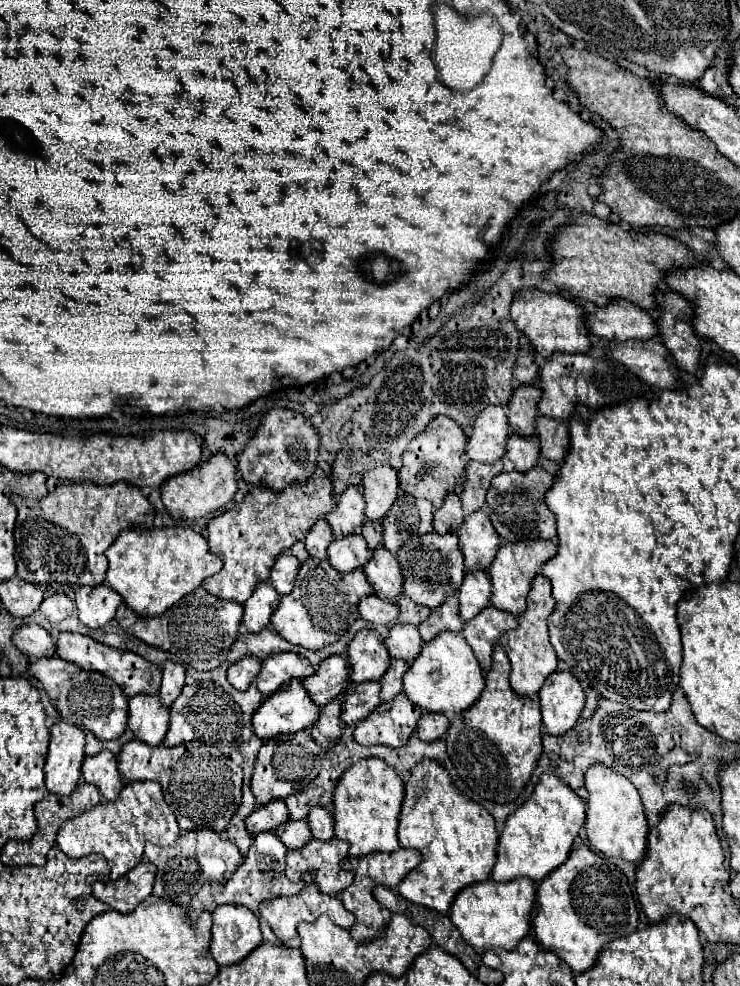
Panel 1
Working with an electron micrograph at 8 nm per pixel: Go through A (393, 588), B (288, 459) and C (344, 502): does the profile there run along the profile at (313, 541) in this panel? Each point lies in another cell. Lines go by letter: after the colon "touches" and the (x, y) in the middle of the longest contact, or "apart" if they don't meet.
A: apart
B: apart
C: touches (329, 526)

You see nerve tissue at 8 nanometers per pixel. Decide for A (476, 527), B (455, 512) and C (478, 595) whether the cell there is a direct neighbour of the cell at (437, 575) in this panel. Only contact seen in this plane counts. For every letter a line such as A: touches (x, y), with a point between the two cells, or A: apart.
A: touches (460, 550)
B: touches (444, 532)
C: touches (461, 583)

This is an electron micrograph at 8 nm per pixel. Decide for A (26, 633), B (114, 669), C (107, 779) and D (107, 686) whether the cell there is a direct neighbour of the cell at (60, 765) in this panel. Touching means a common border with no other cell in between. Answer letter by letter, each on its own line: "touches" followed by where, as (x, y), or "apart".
A: apart
B: apart
C: touches (80, 767)
D: touches (73, 724)

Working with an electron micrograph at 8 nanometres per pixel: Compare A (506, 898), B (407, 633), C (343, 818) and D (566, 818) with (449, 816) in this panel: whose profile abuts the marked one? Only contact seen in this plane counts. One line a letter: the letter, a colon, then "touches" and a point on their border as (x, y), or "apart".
A: touches (462, 888)
B: apart
C: touches (399, 815)
D: touches (495, 852)

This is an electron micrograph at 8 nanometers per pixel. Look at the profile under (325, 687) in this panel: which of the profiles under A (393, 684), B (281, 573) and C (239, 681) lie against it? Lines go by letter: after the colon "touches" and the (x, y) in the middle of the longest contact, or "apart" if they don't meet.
A: apart
B: apart
C: apart

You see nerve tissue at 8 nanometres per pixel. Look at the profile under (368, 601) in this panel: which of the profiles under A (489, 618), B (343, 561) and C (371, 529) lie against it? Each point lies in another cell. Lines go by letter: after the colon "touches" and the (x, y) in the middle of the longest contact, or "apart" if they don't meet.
A: apart
B: apart
C: apart

